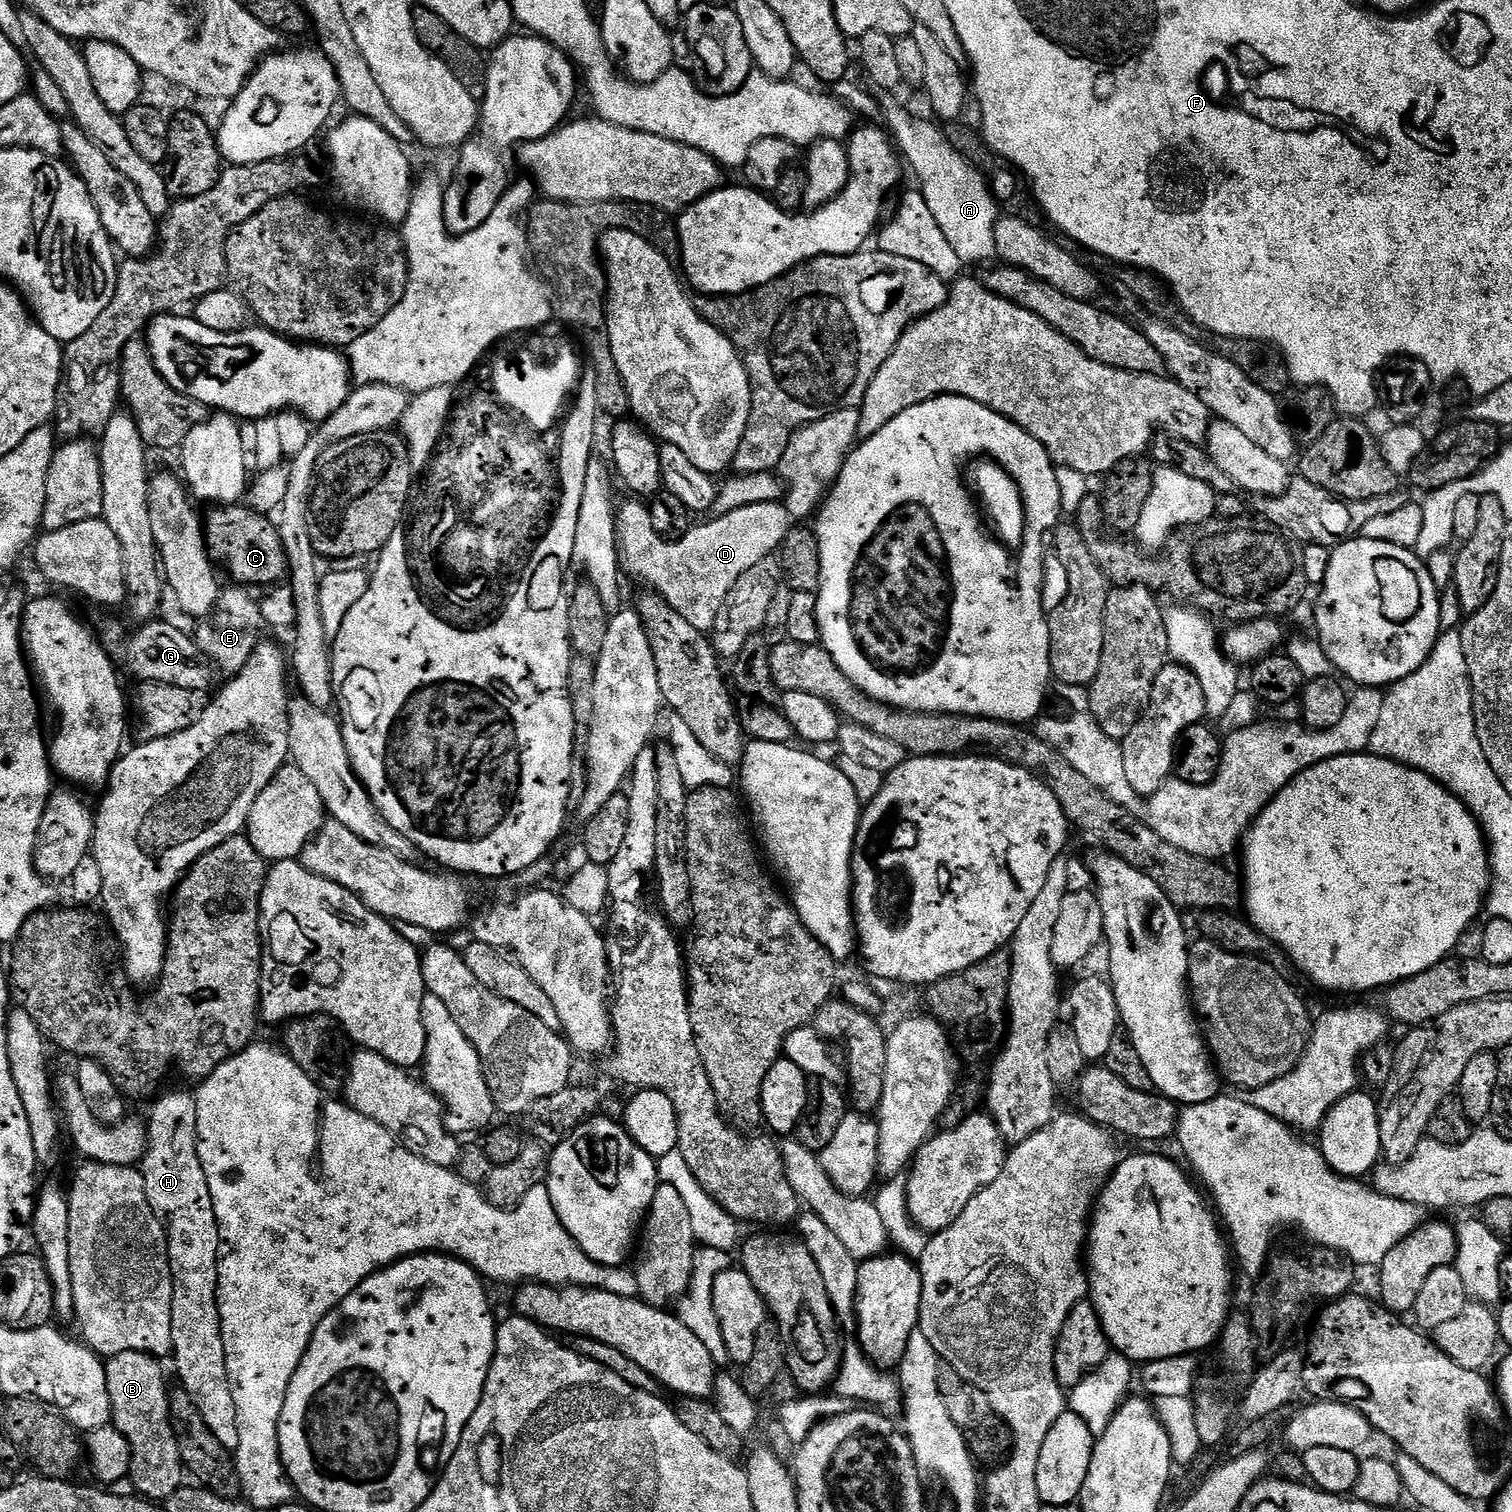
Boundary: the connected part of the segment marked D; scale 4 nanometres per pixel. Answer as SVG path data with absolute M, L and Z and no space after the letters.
M636 498L629 499L624 505L619 505L616 513L618 551L627 571L629 568L638 579L645 580L647 587L666 602L670 602L670 606L674 606L674 610L678 610L678 614L682 614L682 618L690 622L690 626L701 630L711 629L715 625L724 609L726 594L730 594L734 582L738 582L738 578L742 578L742 574L746 574L750 566L769 559L794 526L783 503L758 502L754 506L742 506L742 510L734 510L725 516L716 516L709 524L697 523L679 538L665 538L659 536L650 523L647 503Z

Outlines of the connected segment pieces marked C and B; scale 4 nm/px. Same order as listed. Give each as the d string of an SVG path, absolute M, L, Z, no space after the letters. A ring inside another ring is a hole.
M239 503L216 506L211 511L208 518L206 516L206 547L209 557L221 569L224 567L236 579L233 581L237 585L275 586L289 575L288 558L283 550L279 530L265 513L256 512Z
M127 1352L107 1357L106 1390L112 1407L111 1423L130 1442L132 1471L130 1481L137 1493L149 1502L167 1502L185 1483L186 1469L178 1454L178 1442L168 1409L170 1384L164 1381L159 1359L144 1352Z

